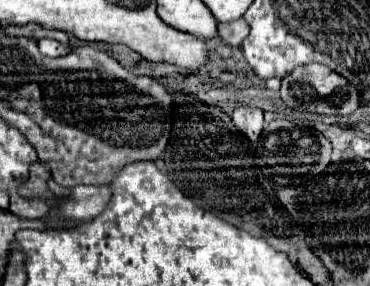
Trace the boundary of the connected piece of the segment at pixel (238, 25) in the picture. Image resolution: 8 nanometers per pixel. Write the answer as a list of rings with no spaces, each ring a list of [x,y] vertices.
[[[235,19],[235,21],[229,21],[229,23],[219,23],[217,25],[219,29],[219,37],[233,45],[233,47],[239,47],[243,43],[243,39],[249,35],[249,25],[245,19]]]

